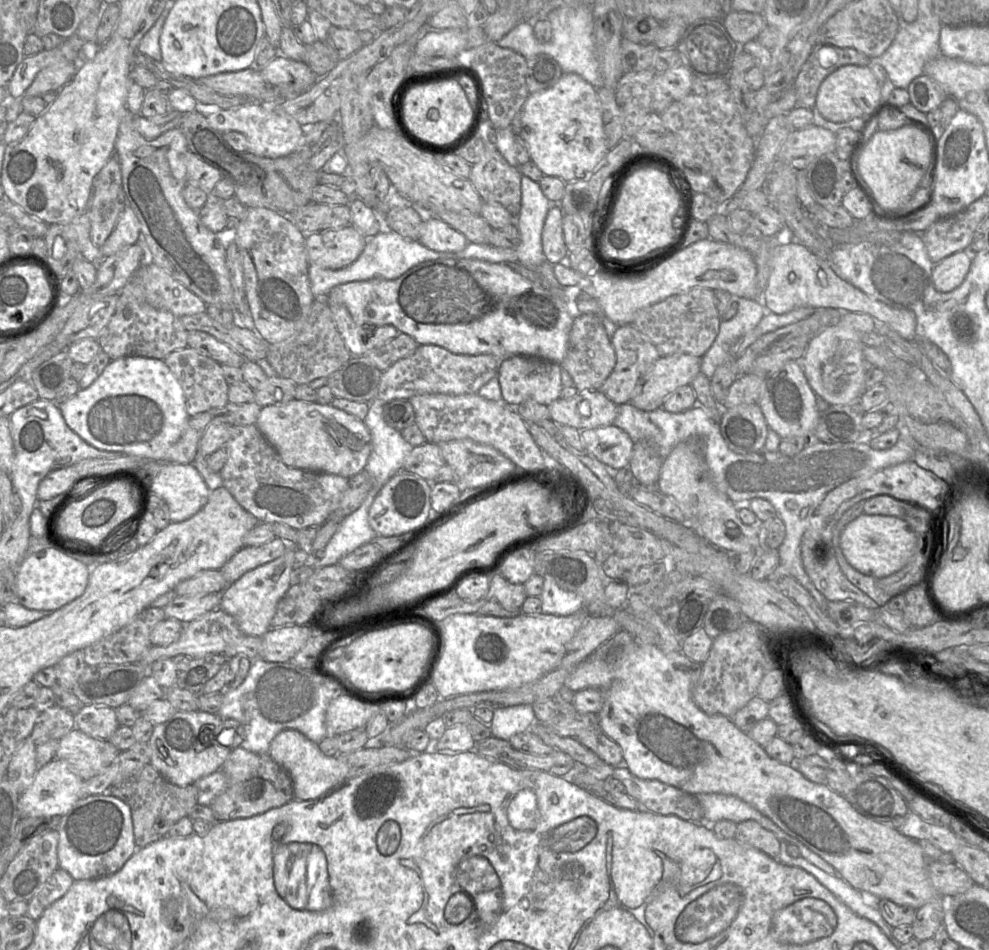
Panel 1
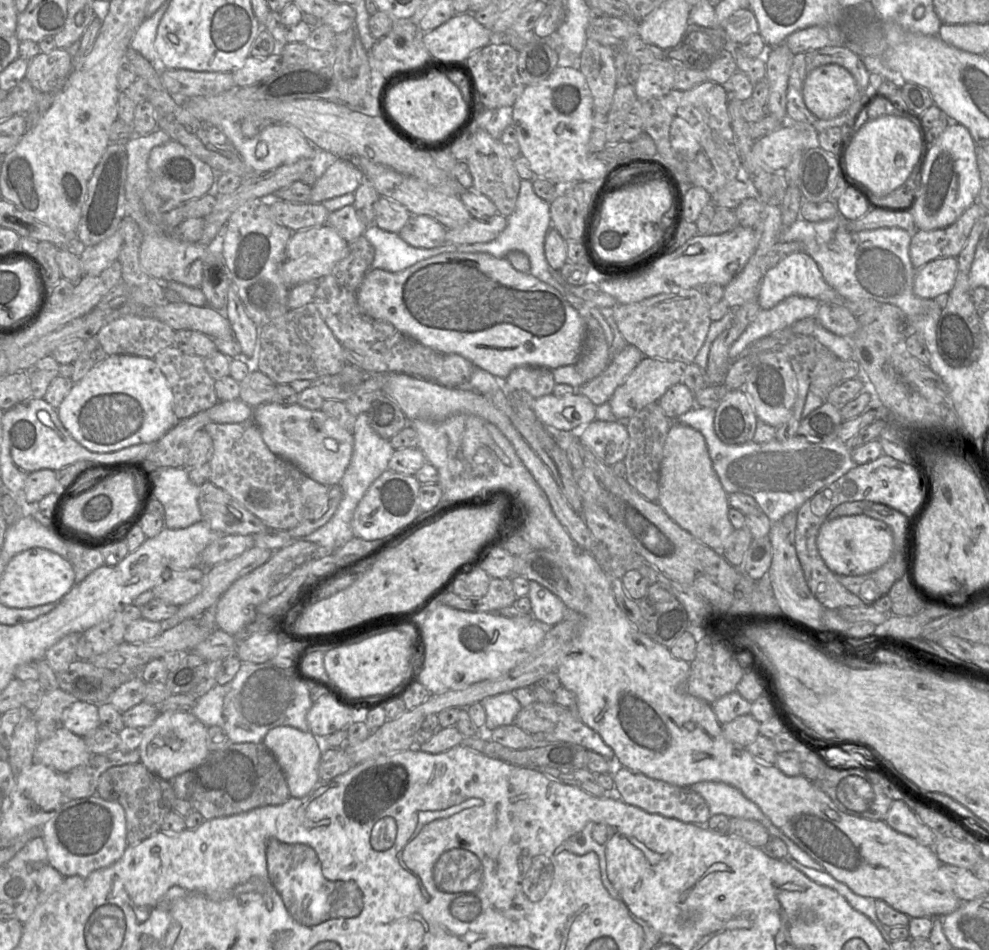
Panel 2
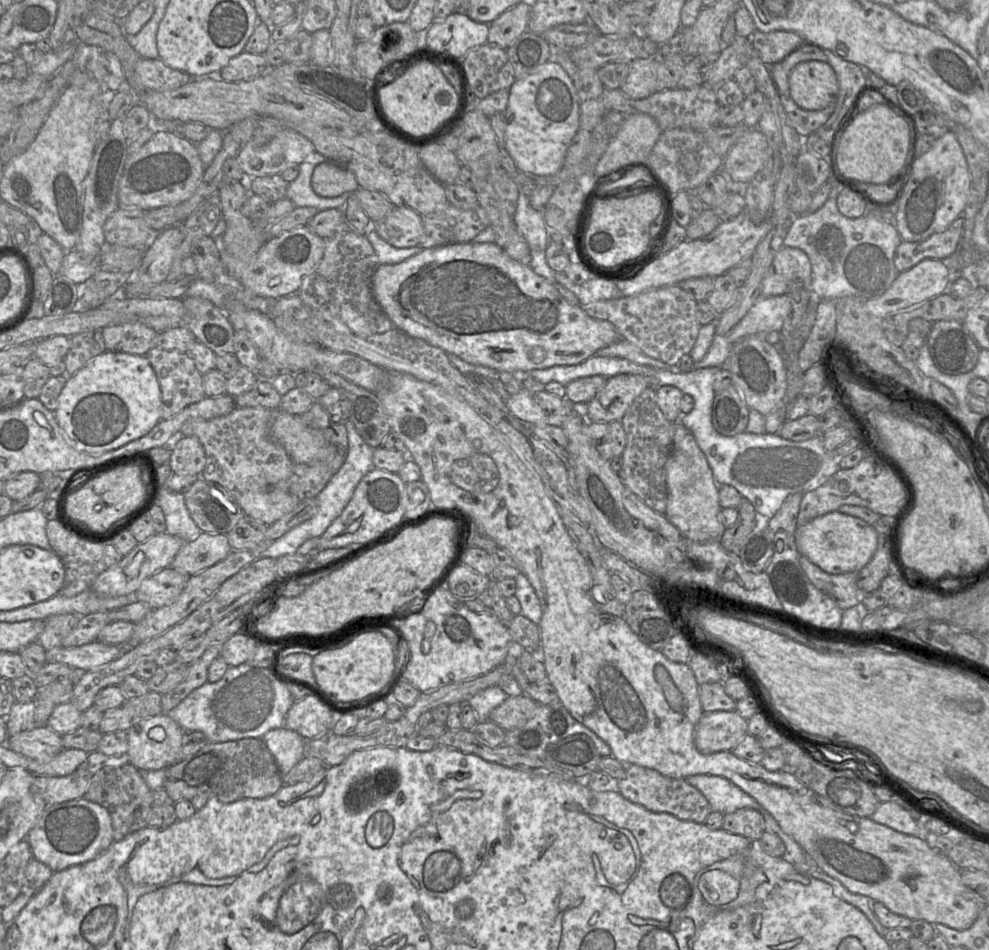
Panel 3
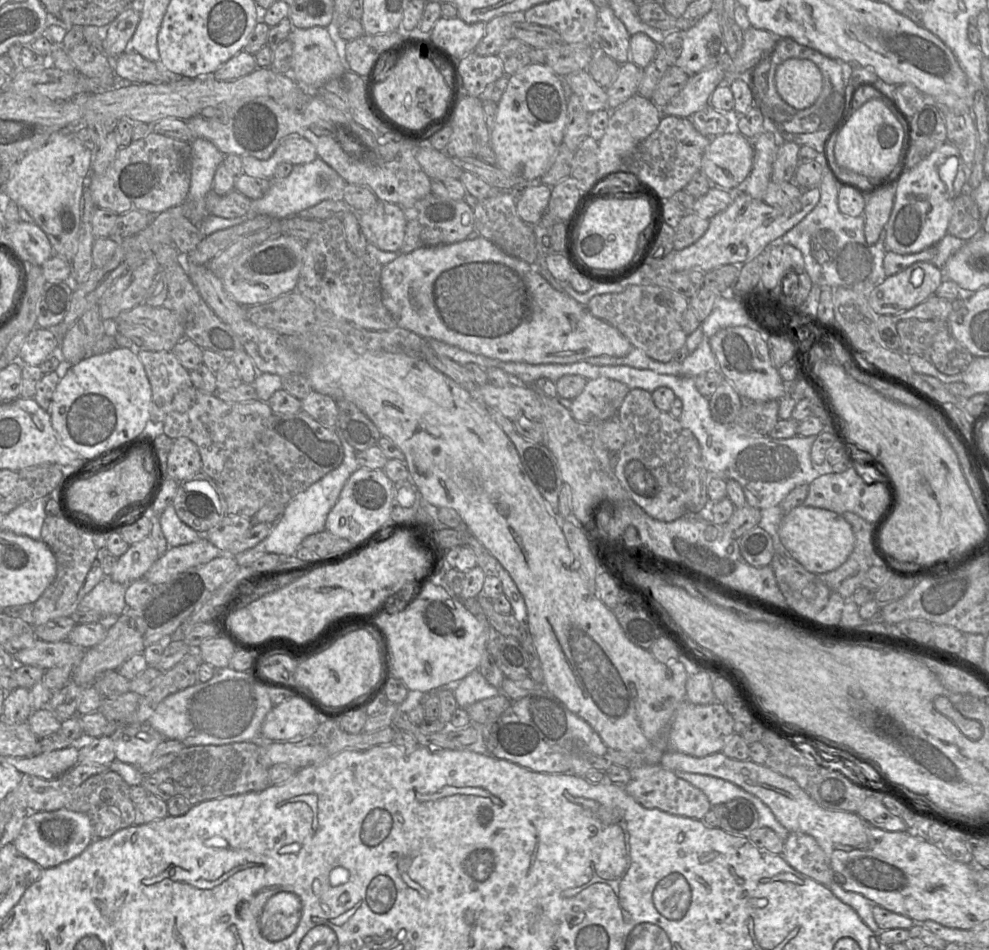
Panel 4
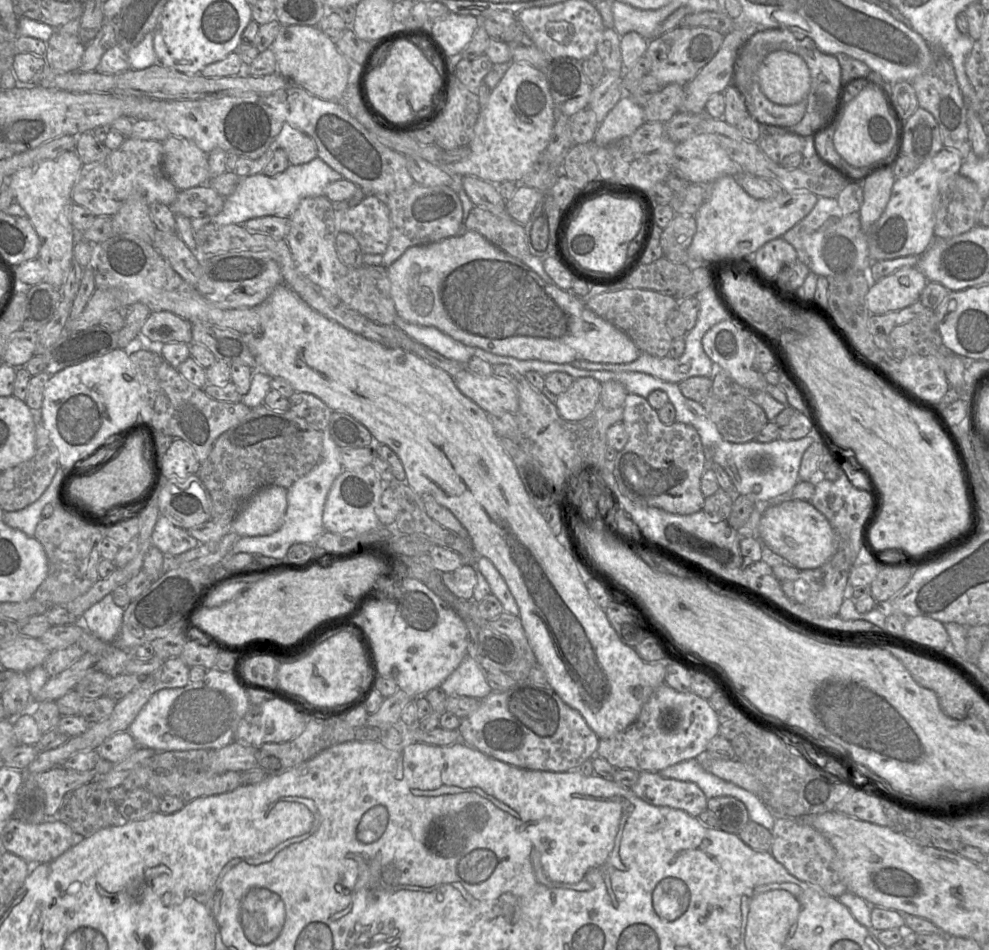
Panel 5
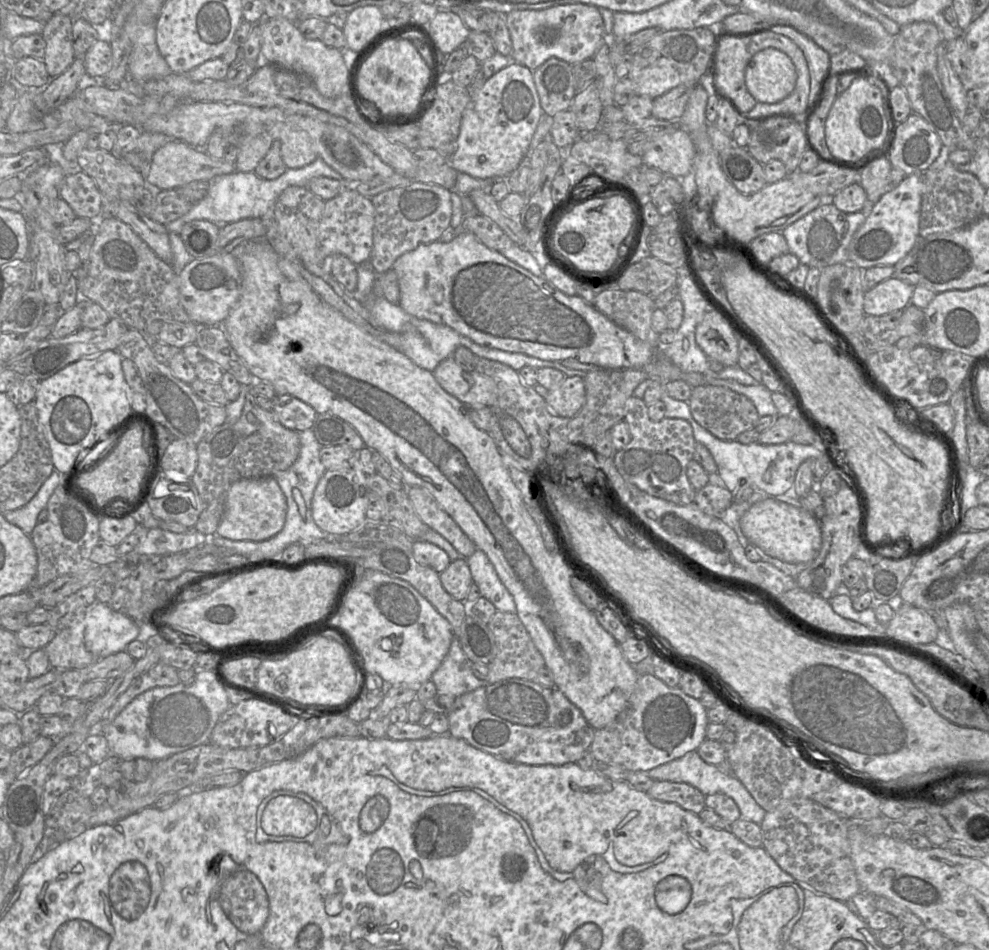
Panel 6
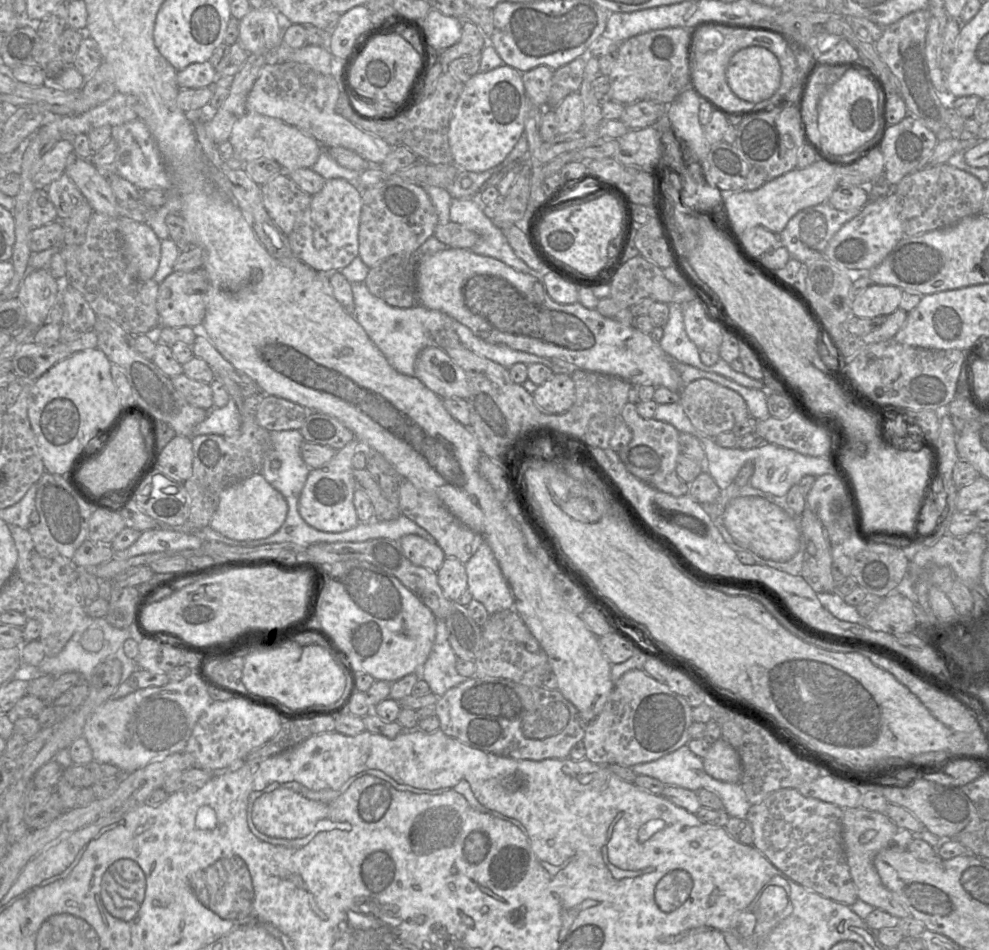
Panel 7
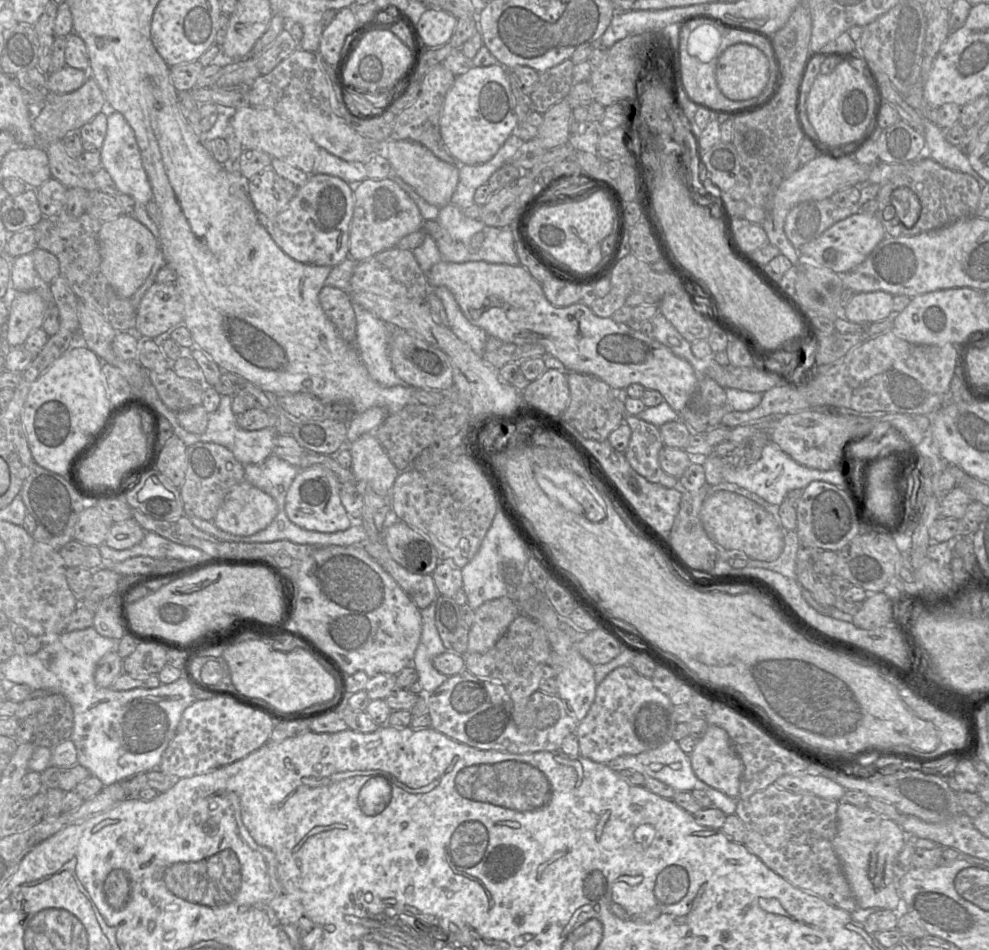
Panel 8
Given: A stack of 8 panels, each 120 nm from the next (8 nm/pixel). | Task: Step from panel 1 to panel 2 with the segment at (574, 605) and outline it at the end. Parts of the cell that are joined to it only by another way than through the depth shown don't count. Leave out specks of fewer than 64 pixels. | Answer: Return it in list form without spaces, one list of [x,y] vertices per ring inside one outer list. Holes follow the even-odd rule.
[[[530,581],[529,585],[528,597],[535,619],[552,627],[568,615],[568,609],[559,597],[536,581]]]

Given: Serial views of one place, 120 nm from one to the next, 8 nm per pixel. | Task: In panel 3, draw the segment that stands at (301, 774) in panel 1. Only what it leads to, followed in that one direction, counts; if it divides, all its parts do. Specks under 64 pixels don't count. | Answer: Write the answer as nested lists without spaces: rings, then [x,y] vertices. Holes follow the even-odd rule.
[[[275,728],[266,732],[262,739],[273,755],[281,775],[288,773],[305,757],[306,740],[293,730]]]

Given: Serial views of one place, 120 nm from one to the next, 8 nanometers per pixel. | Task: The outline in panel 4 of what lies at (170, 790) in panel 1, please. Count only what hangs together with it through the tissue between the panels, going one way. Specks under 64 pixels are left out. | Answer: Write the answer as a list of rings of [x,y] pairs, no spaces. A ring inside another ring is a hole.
[[[108,770],[83,782],[65,807],[85,813],[90,818],[95,838],[109,837],[120,829],[134,825],[135,807],[130,797],[130,788],[118,773]]]

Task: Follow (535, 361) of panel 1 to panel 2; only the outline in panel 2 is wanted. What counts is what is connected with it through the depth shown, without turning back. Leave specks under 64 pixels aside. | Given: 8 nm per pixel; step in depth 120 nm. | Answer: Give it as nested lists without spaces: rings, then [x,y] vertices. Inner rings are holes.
[[[530,365],[514,368],[501,382],[506,393],[524,389],[534,398],[551,394],[556,384],[551,369]]]

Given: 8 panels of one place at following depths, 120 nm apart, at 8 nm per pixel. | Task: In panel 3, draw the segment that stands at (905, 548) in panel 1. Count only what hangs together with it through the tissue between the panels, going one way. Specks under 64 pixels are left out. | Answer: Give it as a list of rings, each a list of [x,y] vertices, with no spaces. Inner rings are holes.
[[[834,511],[798,527],[796,545],[800,555],[807,557],[826,573],[838,575],[859,572],[877,550],[878,531],[860,518]]]

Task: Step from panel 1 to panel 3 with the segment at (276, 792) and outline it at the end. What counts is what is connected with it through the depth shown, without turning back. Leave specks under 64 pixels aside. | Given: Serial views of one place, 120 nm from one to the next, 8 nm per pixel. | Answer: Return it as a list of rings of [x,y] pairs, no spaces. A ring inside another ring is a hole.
[[[261,737],[209,742],[195,754],[166,768],[163,787],[174,802],[185,799],[199,810],[211,799],[223,803],[244,798],[263,799],[283,785],[275,759]]]

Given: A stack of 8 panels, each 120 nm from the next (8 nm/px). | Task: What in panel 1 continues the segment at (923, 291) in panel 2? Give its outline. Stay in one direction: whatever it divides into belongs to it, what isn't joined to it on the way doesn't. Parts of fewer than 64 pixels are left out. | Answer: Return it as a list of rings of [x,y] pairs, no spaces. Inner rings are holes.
[[[959,251],[951,254],[934,264],[932,282],[939,292],[950,292],[959,287],[972,263],[972,254],[967,251]]]

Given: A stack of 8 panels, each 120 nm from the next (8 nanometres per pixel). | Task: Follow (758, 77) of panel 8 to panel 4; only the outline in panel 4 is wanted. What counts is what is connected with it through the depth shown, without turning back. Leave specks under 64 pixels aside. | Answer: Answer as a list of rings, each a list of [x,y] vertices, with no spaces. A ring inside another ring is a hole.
[[[790,58],[777,67],[775,86],[781,99],[799,111],[816,102],[822,91],[823,78],[811,60]]]

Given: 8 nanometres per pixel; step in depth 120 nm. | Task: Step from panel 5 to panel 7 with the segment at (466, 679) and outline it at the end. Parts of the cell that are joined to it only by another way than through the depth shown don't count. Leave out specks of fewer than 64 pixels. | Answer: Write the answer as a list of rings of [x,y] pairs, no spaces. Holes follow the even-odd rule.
[[[436,618],[434,644],[426,662],[420,670],[420,678],[423,678],[429,684],[431,692],[438,697],[467,679],[458,673],[456,660],[457,655],[448,639],[445,619]]]

